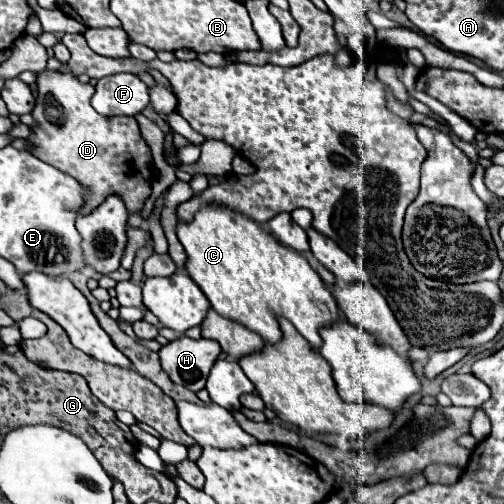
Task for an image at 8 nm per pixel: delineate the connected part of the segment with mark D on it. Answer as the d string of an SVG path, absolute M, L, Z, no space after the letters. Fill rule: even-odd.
M44 70L44 72L38 72L38 78L36 78L36 84L38 84L38 98L36 98L36 106L34 106L34 112L32 112L32 116L38 120L38 128L34 128L34 136L32 138L28 138L28 142L32 142L32 154L36 156L36 158L40 158L40 160L44 160L44 162L48 162L48 164L52 164L52 166L56 166L56 168L60 168L60 170L64 170L66 174L72 174L76 180L80 180L80 182L84 182L88 188L90 188L90 192L88 192L88 206L84 206L84 210L82 210L82 214L88 214L88 212L92 212L108 194L120 194L122 198L124 198L124 202L126 202L126 206L128 206L128 212L138 212L142 206L144 206L144 202L146 202L146 198L150 196L150 178L152 178L152 160L150 160L150 152L148 152L148 146L144 144L144 138L140 136L140 126L138 126L138 122L136 122L136 118L134 116L102 116L102 114L98 114L94 108L92 108L92 104L90 104L90 100L92 100L92 94L94 94L94 86L92 84L82 84L74 74L70 74L70 72L56 72L56 70Z

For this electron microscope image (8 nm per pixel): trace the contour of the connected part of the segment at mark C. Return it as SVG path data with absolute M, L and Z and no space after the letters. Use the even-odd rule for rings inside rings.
M206 206L196 212L192 222L178 224L176 234L188 254L186 272L202 288L212 308L220 316L256 332L266 344L282 340L278 318L286 318L308 340L312 350L320 350L320 330L342 320L334 296L308 260L276 242L254 220L228 208Z

